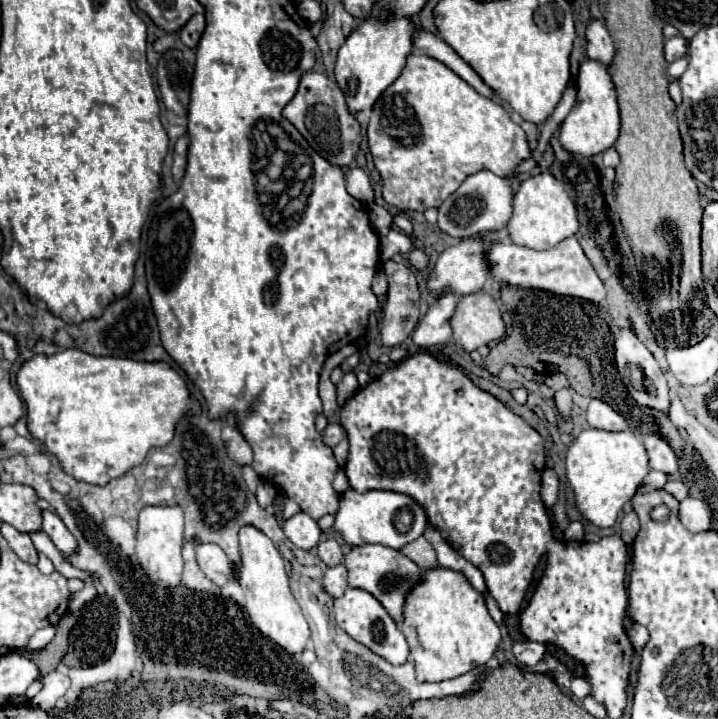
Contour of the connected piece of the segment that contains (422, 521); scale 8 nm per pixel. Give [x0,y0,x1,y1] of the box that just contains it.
[334,489,426,549]

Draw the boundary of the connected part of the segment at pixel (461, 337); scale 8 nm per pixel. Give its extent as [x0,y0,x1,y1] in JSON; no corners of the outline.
[450,291,506,353]

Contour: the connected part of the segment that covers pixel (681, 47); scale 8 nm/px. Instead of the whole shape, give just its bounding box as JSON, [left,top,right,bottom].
[664,37,686,63]

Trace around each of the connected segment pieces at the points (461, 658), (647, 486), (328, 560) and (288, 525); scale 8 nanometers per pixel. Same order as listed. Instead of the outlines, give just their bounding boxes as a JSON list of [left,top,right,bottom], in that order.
[[400,567,500,683],[638,471,666,493],[316,539,342,567],[284,513,322,551]]

